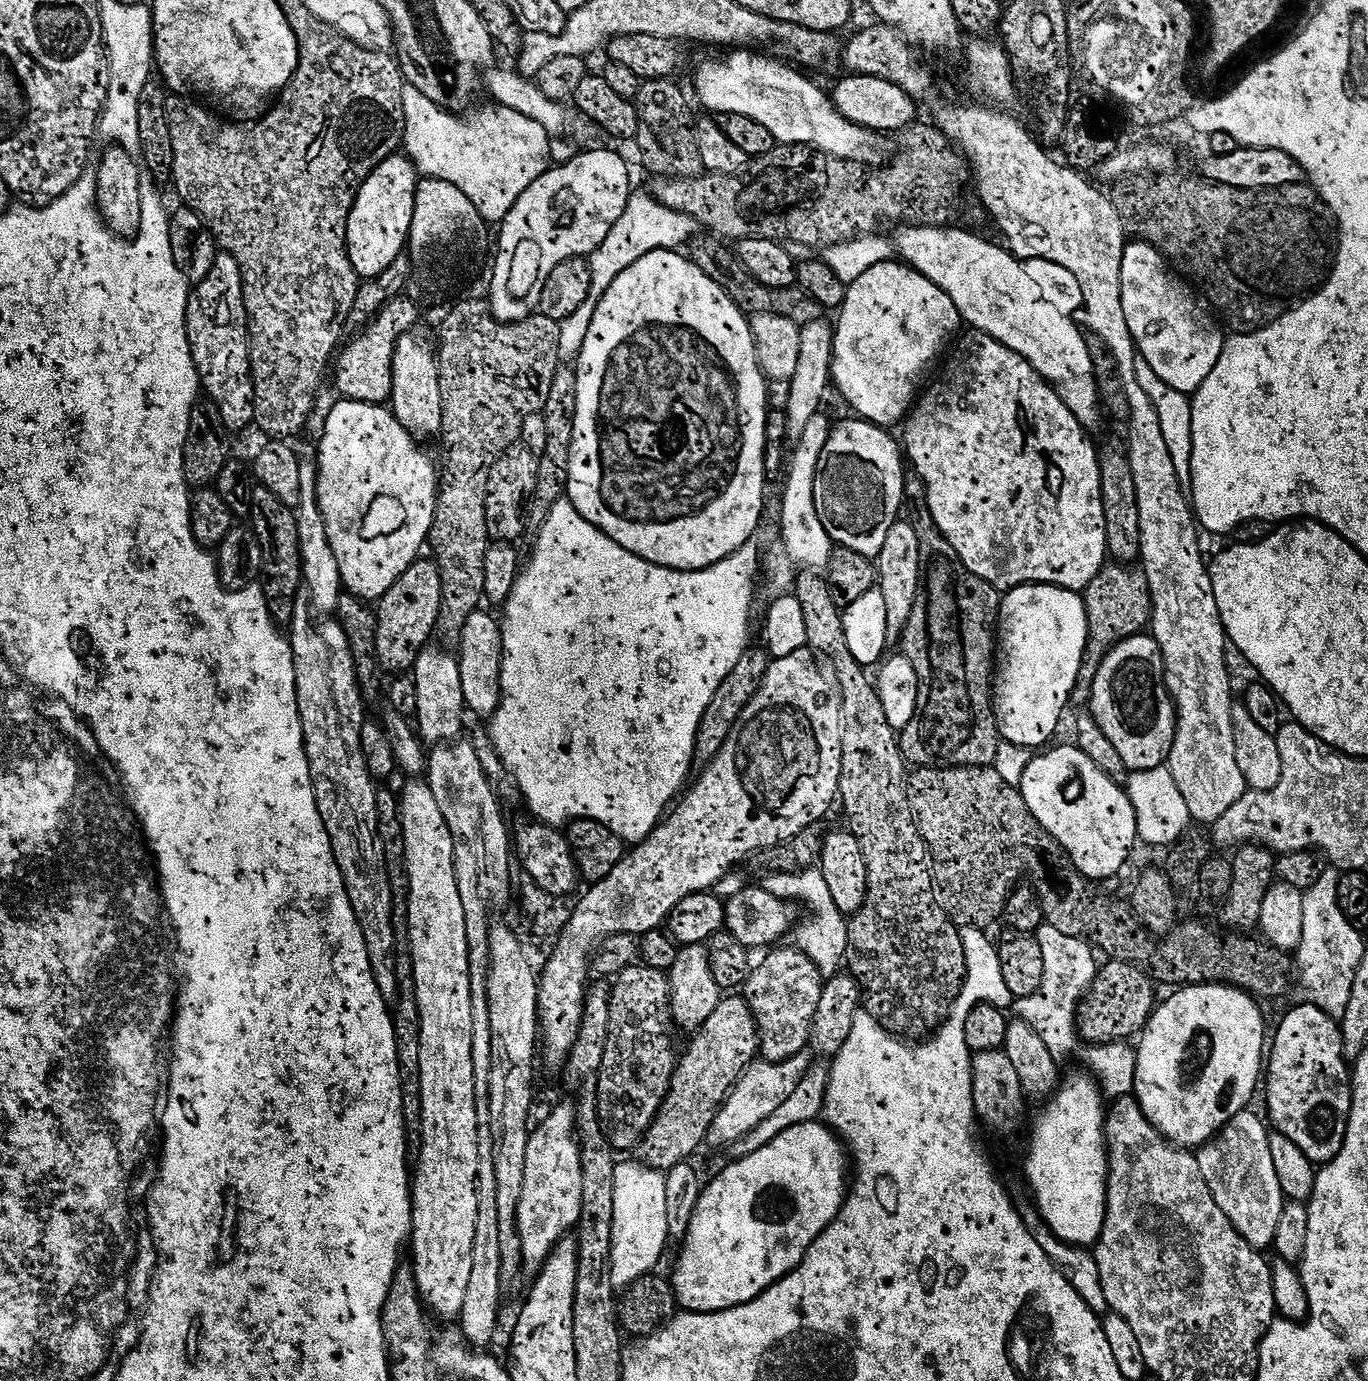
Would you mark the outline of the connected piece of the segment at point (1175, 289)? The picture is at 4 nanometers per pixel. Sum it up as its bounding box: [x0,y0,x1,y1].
[1122,275,1226,394]

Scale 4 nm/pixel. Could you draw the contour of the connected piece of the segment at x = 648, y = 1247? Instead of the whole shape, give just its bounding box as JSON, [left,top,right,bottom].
[607,1162,670,1290]

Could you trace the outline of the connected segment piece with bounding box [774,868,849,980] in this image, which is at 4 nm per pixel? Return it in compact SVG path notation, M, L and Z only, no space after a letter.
M811 868L798 873L779 873L775 880L777 886L774 886L774 890L777 895L796 902L802 900L814 910L816 916L812 920L797 925L794 932L794 936L796 934L794 944L808 959L815 962L821 976L828 980L833 978L839 973L845 961L849 923L845 915L834 905L834 898L830 895L830 888L826 885L825 876L818 868Z

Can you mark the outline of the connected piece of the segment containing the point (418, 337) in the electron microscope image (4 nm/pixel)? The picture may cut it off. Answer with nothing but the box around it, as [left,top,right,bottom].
[390,326,444,438]

